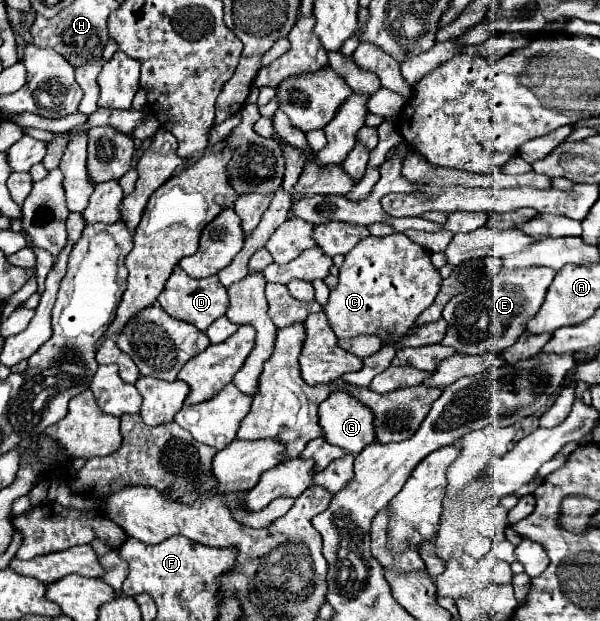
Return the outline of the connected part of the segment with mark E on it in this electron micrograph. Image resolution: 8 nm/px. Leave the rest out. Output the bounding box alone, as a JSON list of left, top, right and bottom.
[444,266,556,354]

